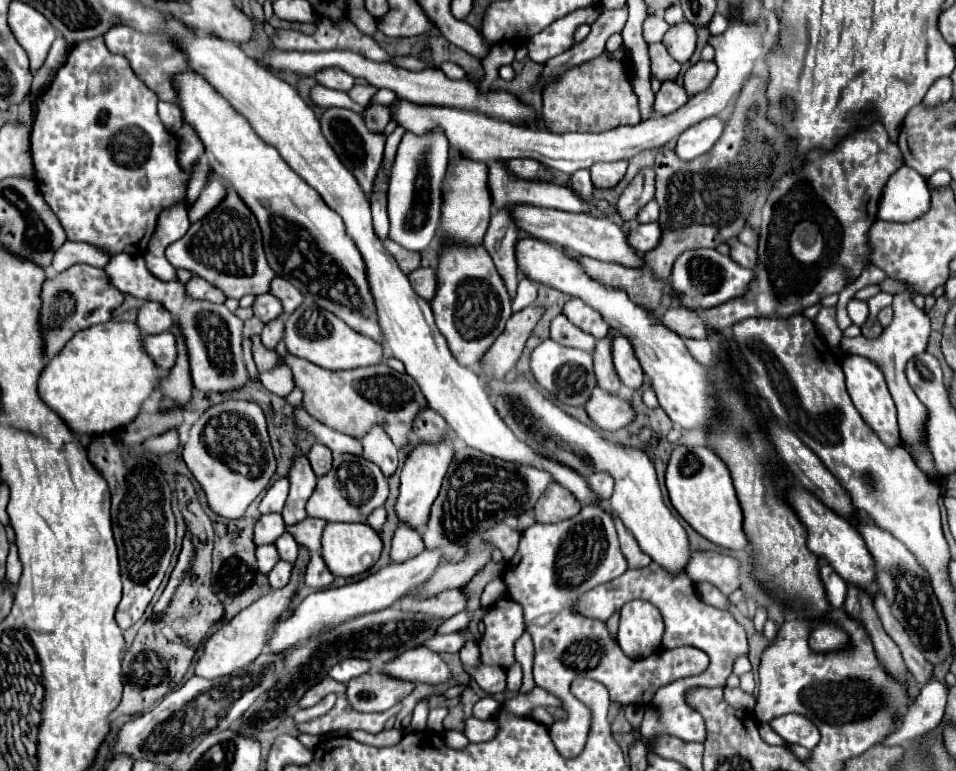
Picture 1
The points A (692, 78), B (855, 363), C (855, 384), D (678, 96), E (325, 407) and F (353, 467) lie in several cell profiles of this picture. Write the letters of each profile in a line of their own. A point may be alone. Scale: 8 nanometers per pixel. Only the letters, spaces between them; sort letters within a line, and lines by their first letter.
A
B C
D
E
F

